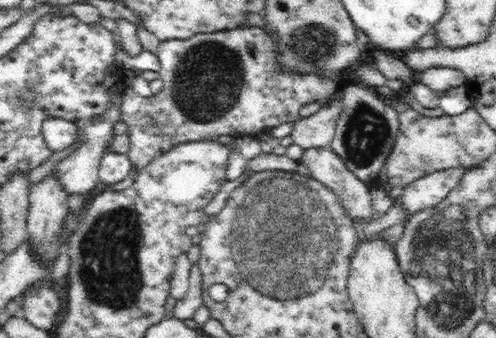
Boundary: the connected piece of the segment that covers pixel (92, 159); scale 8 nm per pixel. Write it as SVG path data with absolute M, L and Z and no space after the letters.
M121 95L114 97L113 105L107 107L104 114L98 115L97 118L90 118L86 122L86 128L83 132L80 132L86 137L86 142L53 165L51 173L55 172L55 177L60 179L60 185L64 187L64 191L68 196L85 196L91 194L92 190L99 185L101 159L109 151L113 123L120 121L120 111Z

